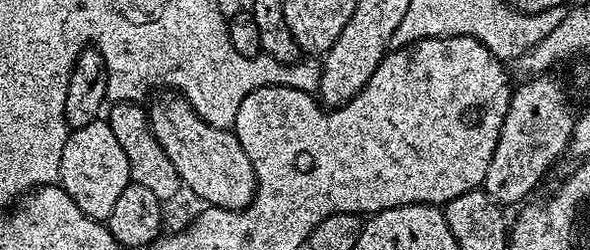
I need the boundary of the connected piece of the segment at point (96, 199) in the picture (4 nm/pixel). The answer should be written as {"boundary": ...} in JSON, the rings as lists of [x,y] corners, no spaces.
{"boundary":[[[107,120],[86,123],[86,127],[78,127],[69,132],[62,147],[58,184],[66,191],[66,195],[70,195],[70,199],[74,199],[74,203],[78,203],[87,217],[93,217],[101,223],[107,222],[110,211],[114,211],[114,202],[122,196],[122,191],[126,191],[131,181],[126,151],[122,151]]]}

